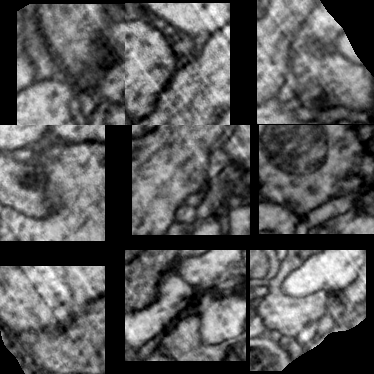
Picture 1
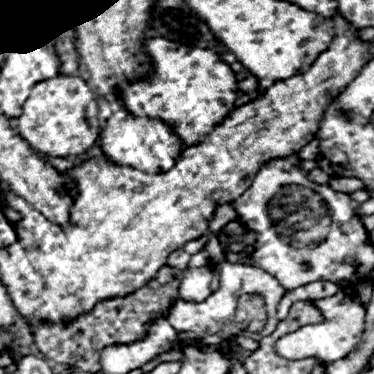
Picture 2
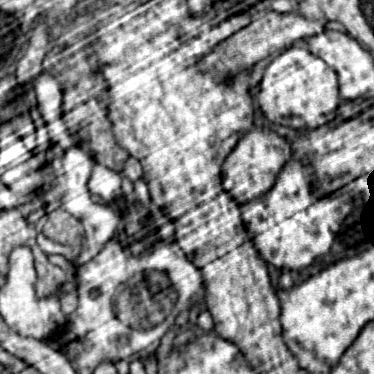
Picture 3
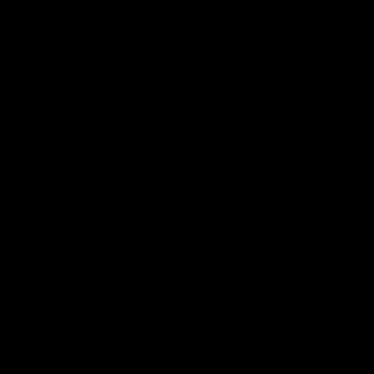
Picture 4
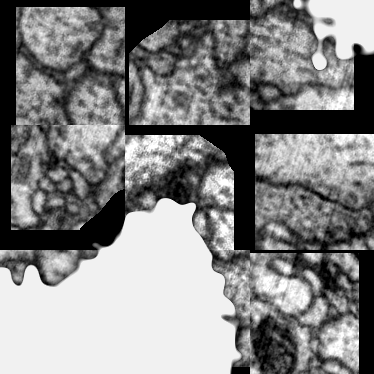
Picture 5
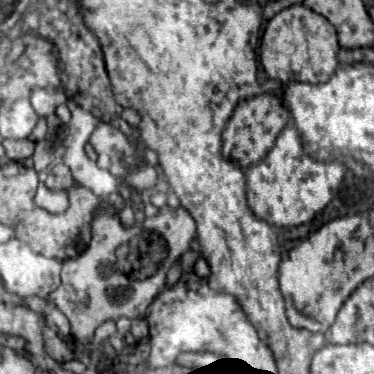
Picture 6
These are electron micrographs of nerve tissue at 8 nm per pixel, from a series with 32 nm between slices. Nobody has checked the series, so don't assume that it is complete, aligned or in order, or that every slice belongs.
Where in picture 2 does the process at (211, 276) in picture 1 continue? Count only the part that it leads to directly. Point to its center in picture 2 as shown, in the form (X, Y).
(212, 320)

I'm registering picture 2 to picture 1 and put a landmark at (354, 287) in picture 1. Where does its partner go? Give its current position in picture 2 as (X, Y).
(344, 363)

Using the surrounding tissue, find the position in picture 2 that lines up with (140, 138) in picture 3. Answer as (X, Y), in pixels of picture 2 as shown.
(144, 260)

